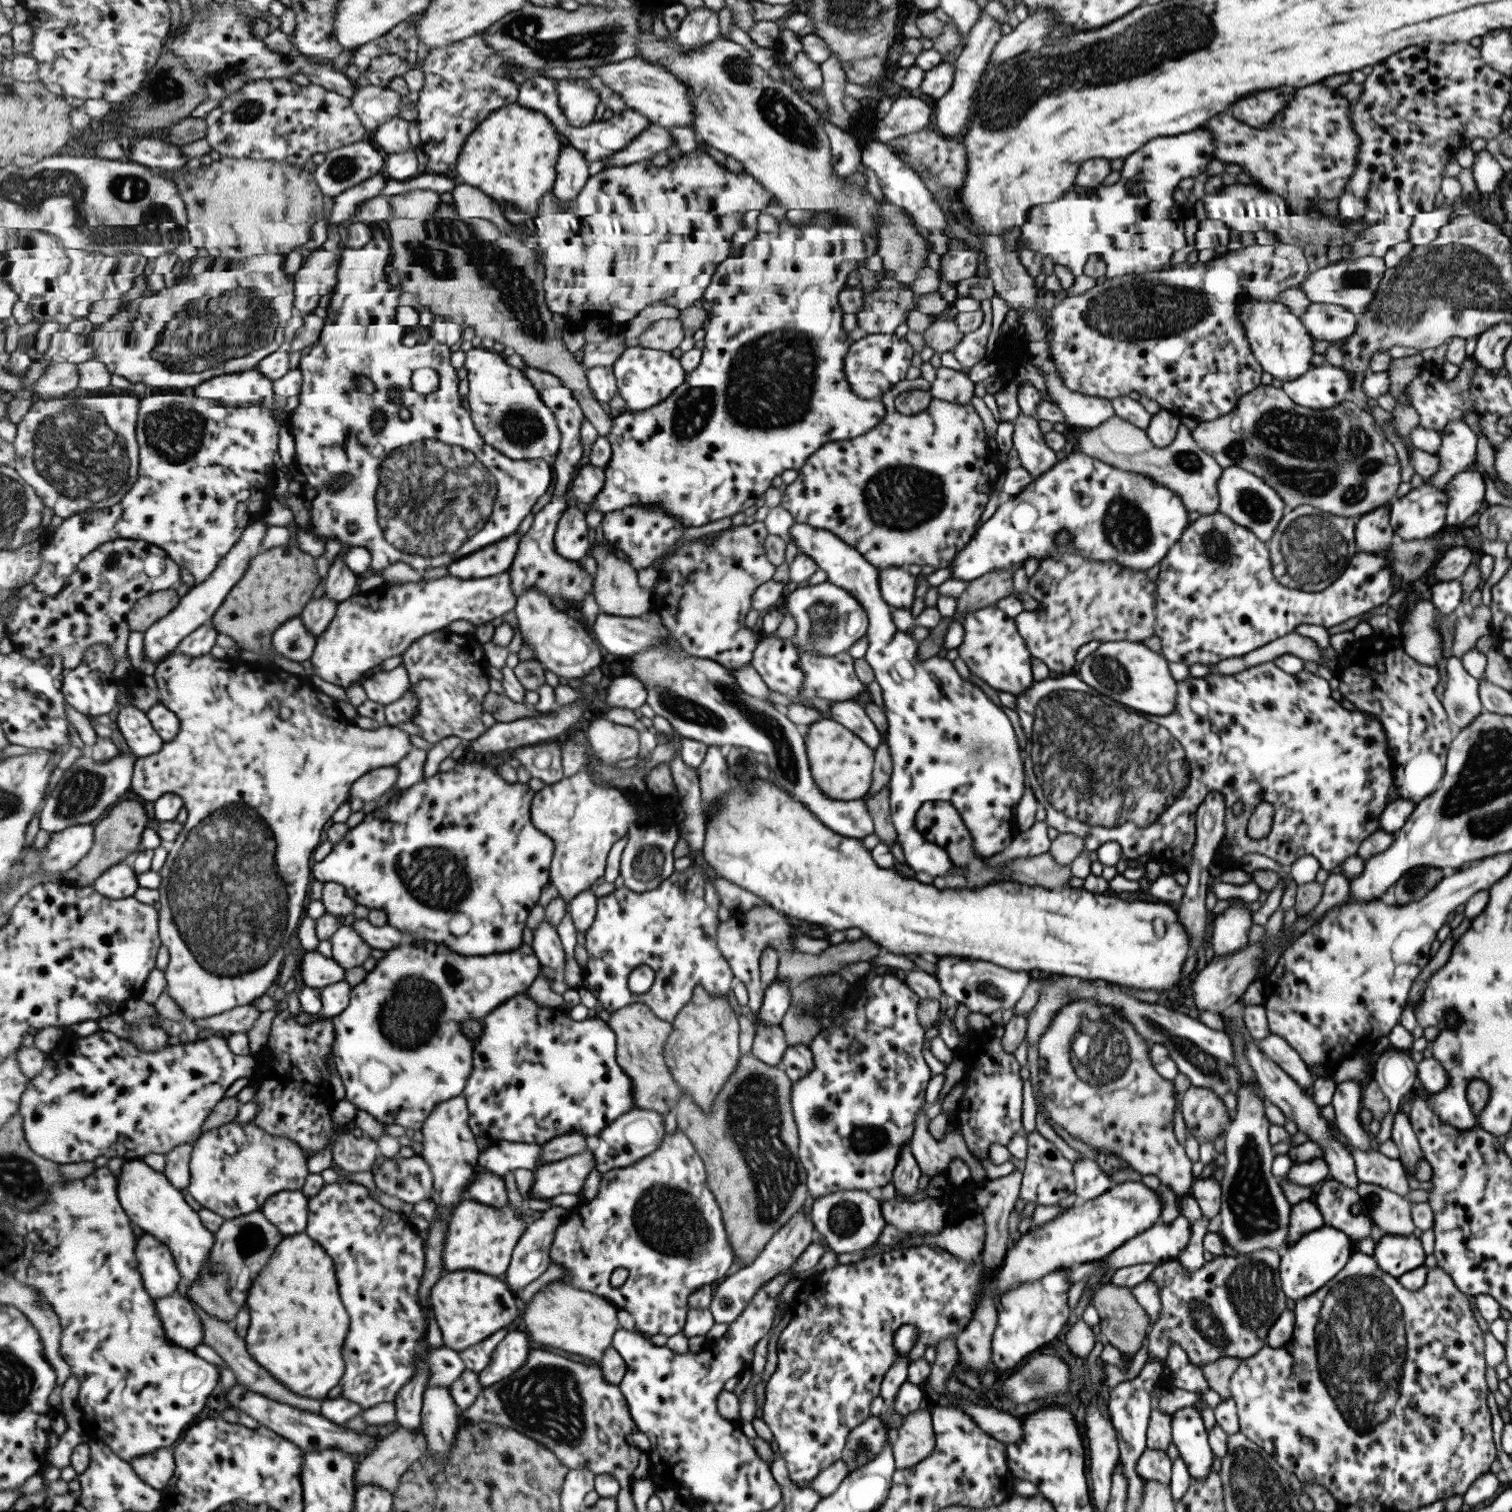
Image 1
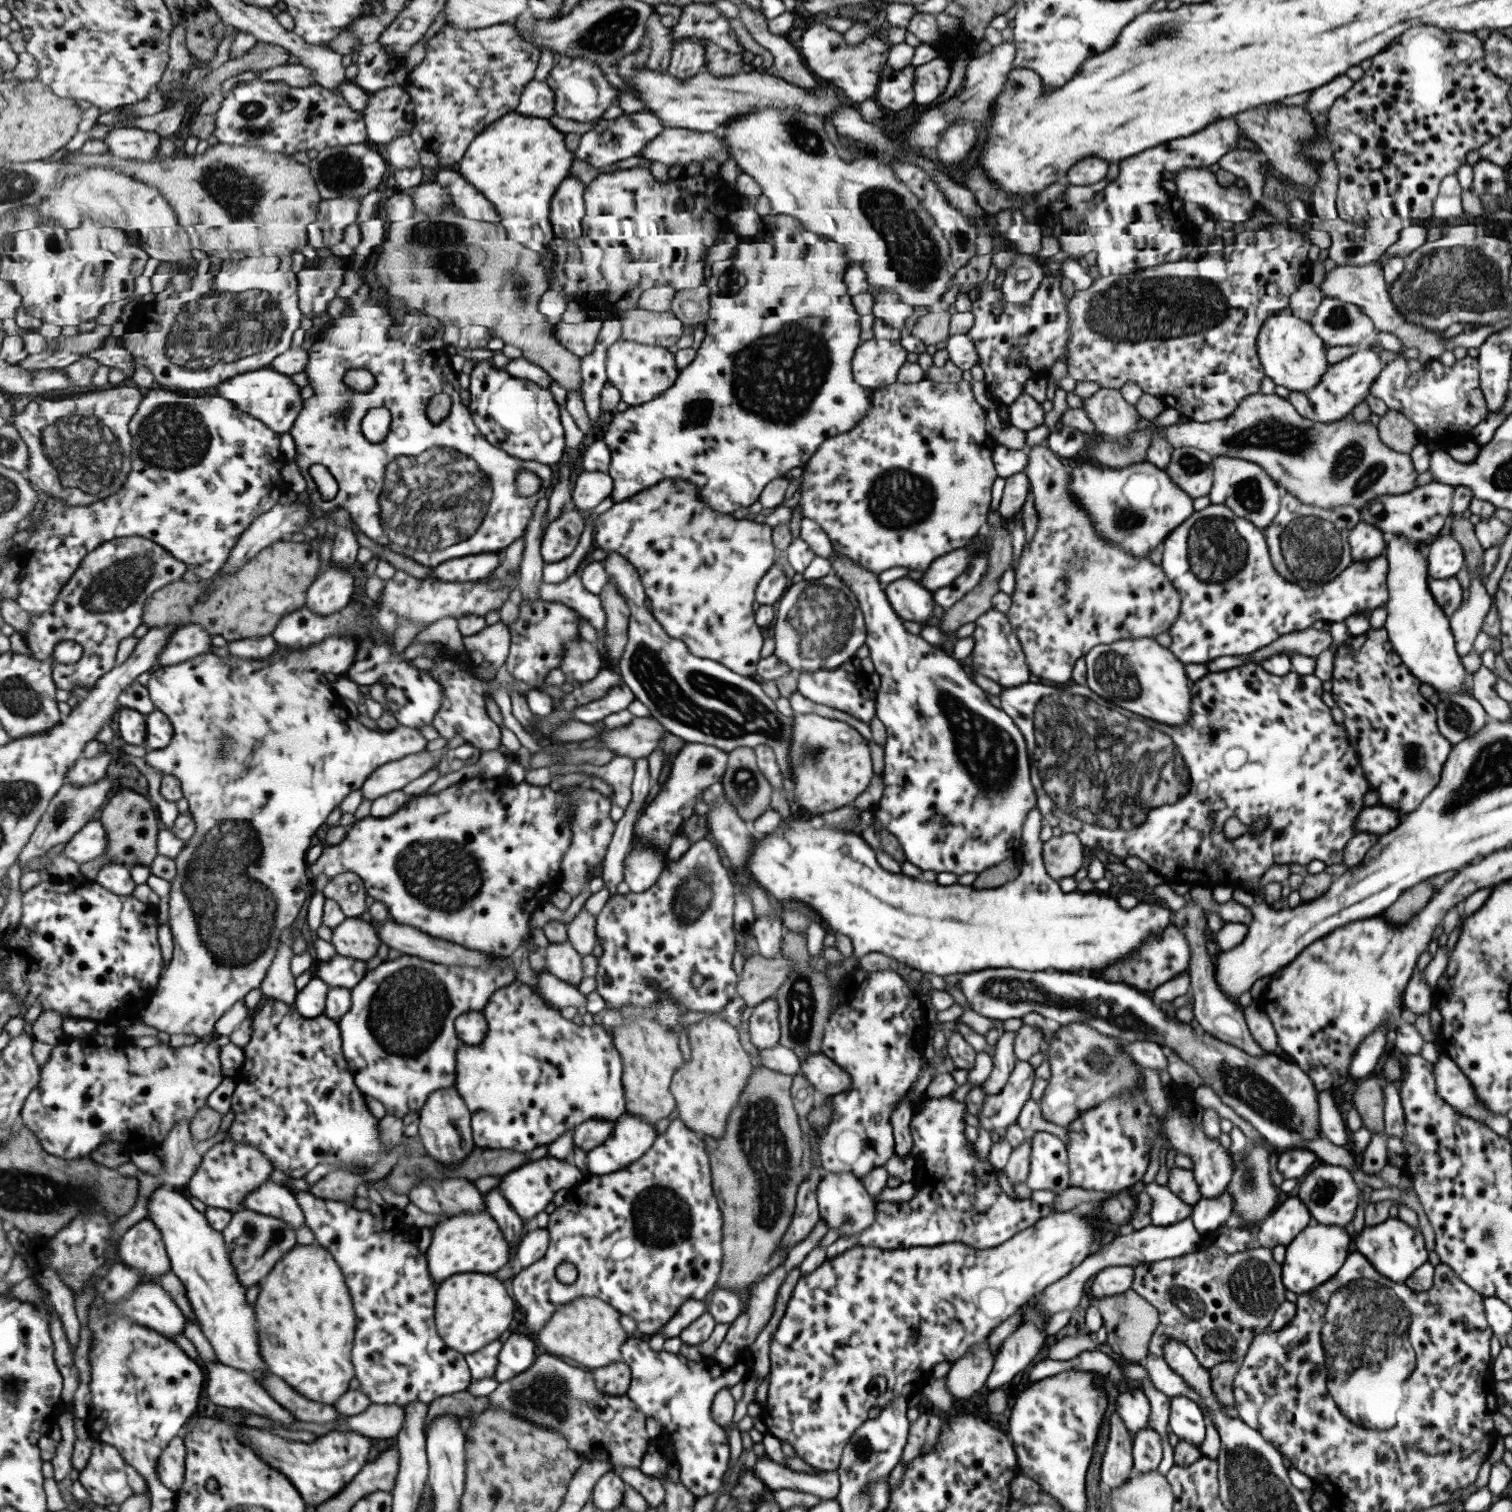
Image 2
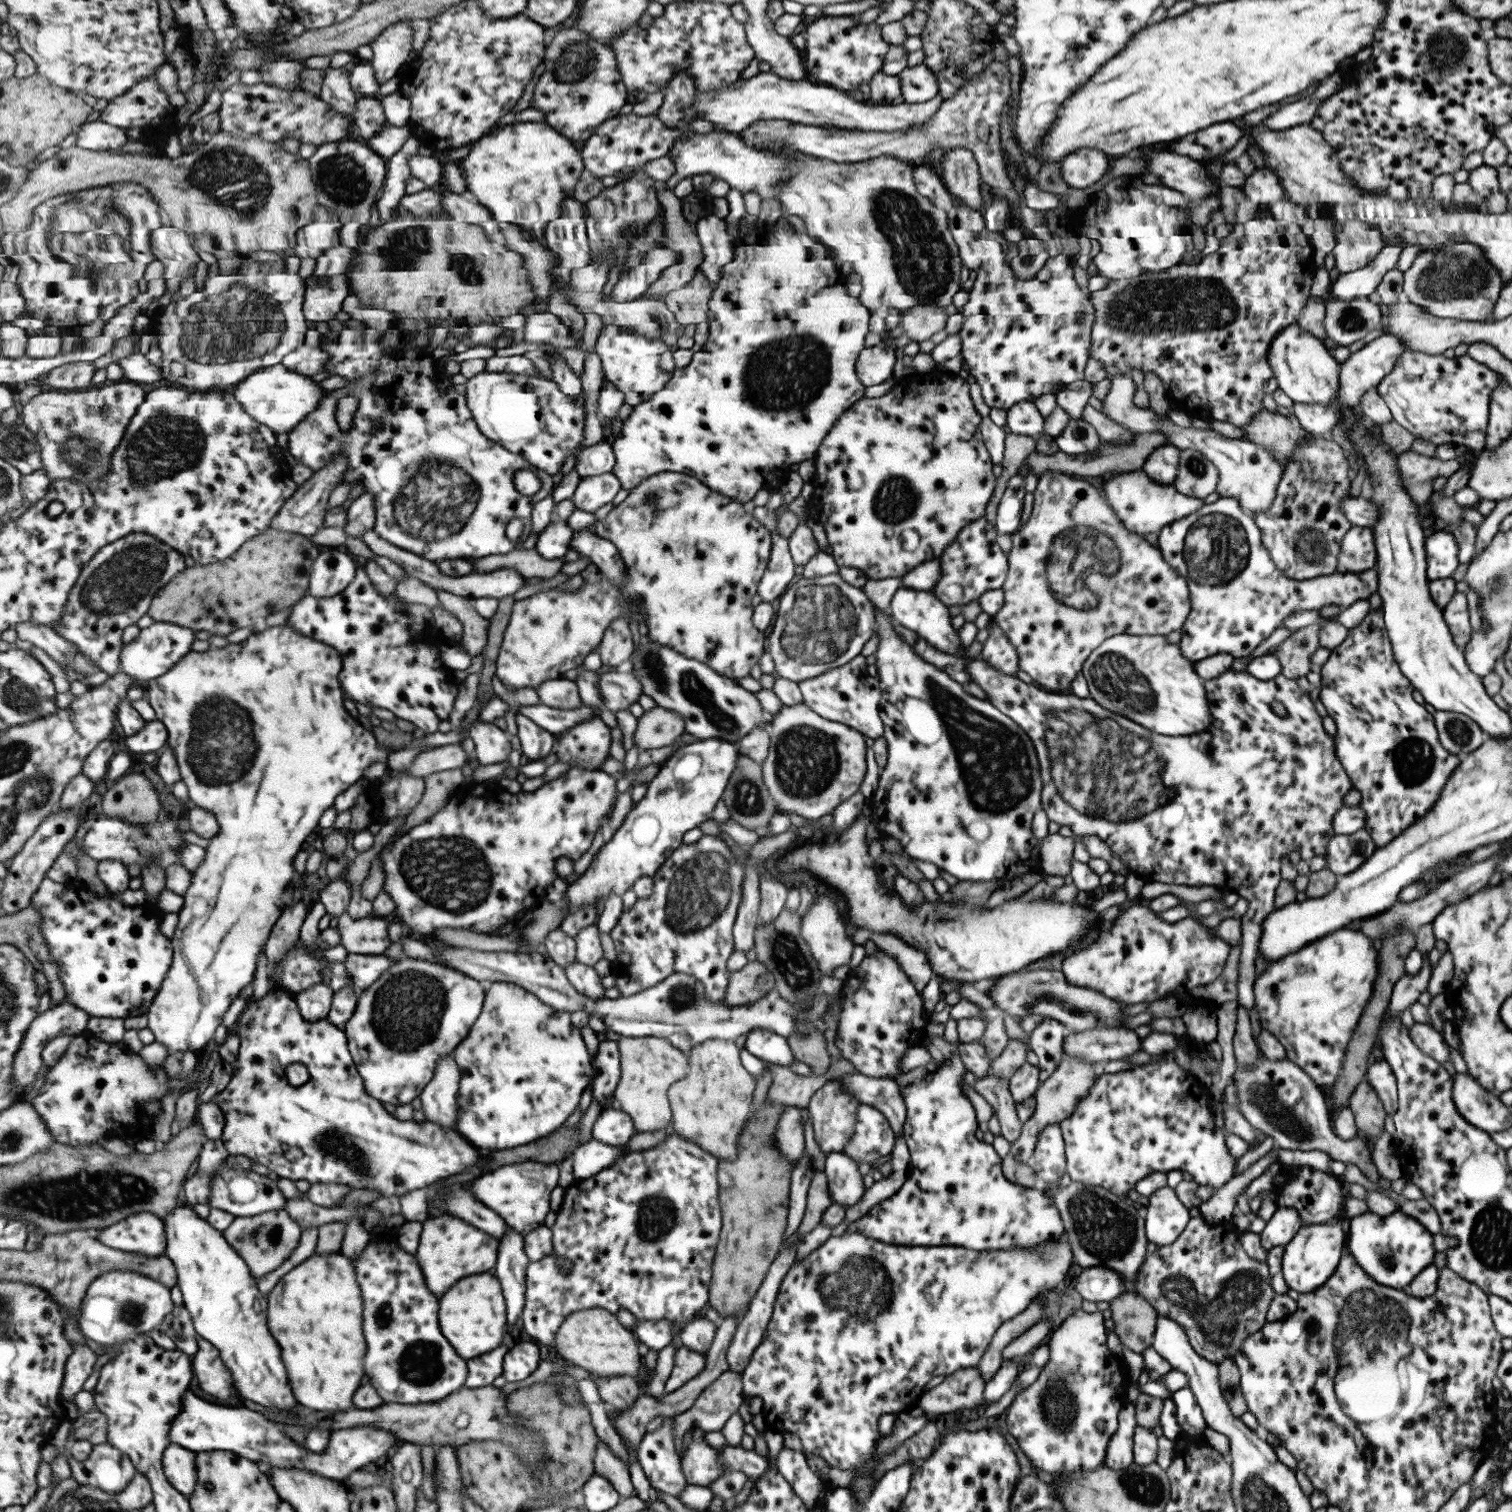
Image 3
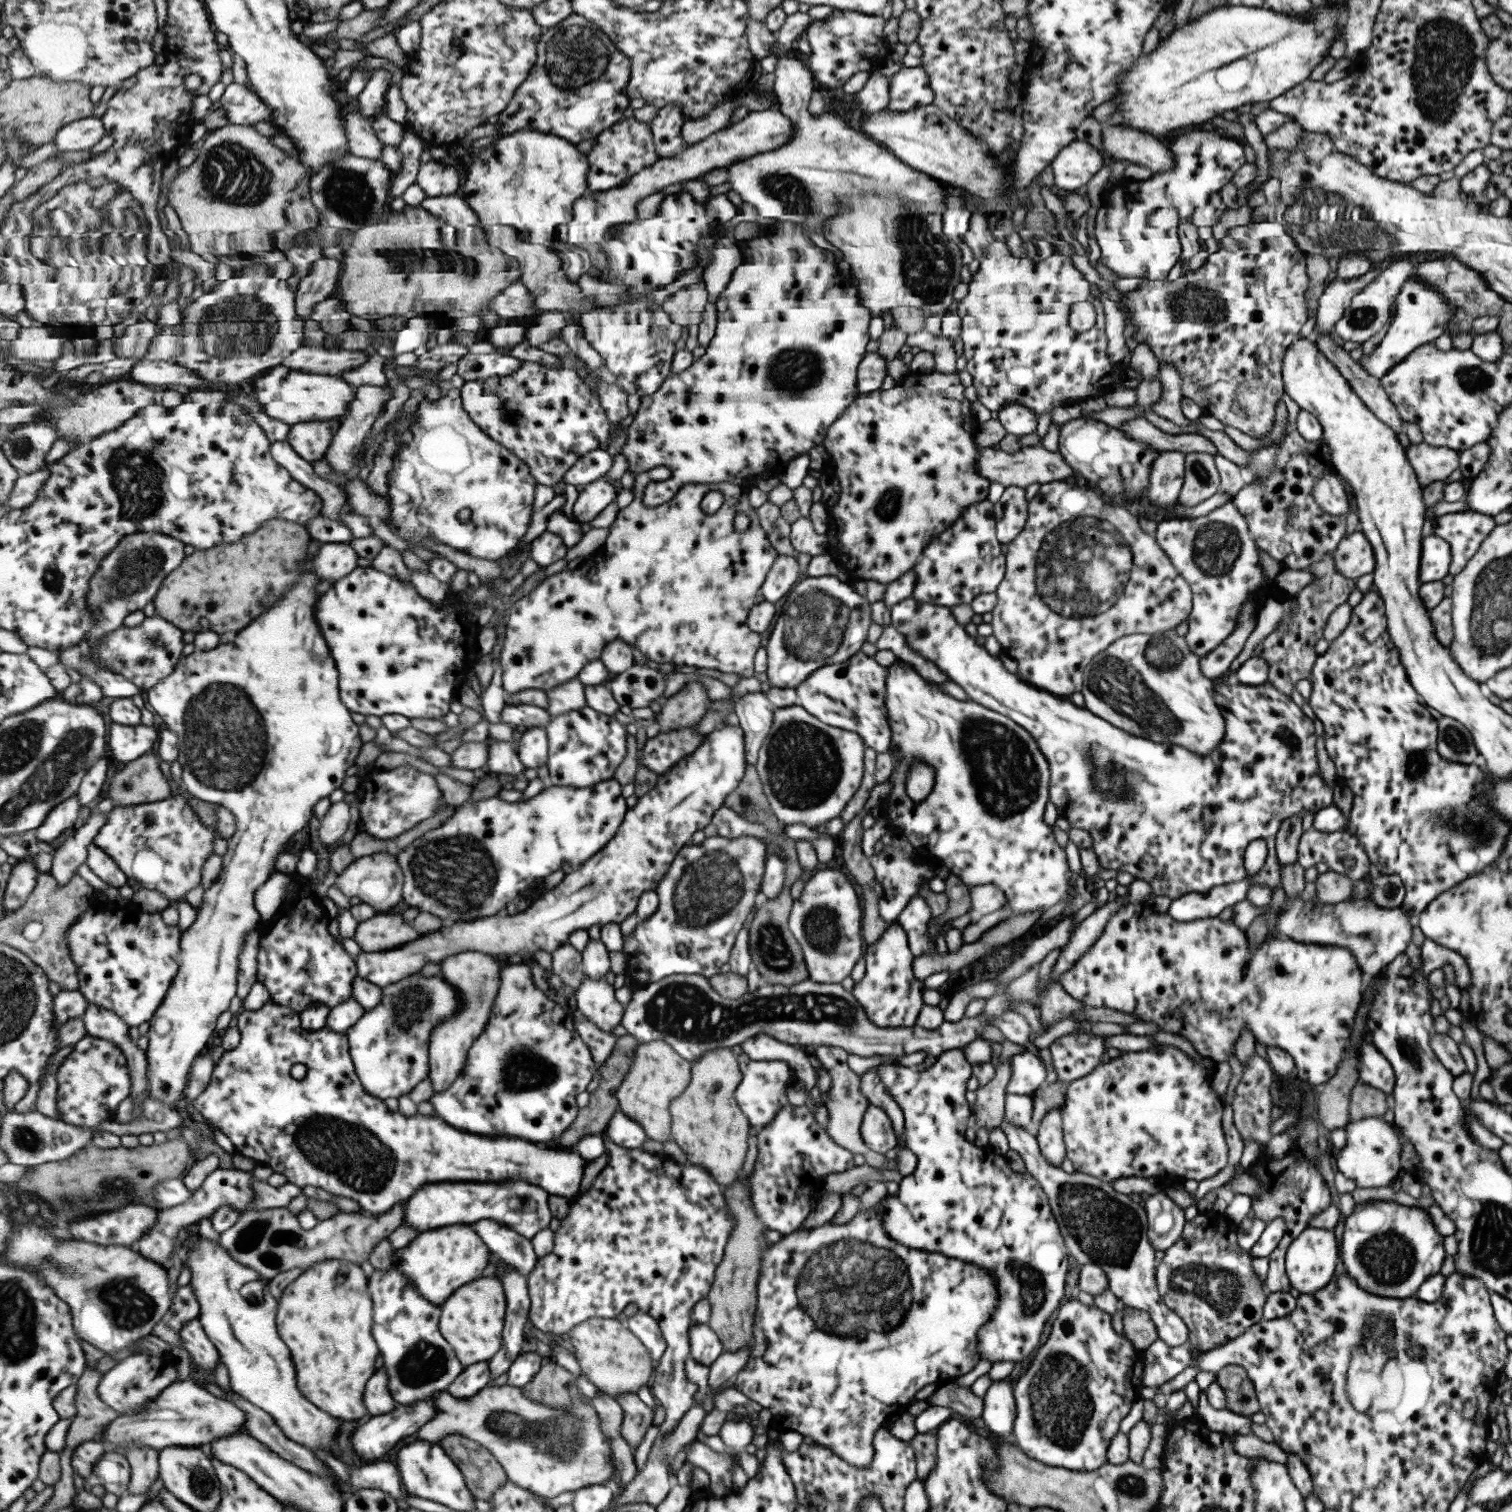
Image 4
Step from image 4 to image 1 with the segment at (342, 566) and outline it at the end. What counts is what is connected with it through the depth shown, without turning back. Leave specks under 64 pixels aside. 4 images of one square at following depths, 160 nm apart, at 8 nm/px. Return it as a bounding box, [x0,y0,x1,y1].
[300,595,339,636]

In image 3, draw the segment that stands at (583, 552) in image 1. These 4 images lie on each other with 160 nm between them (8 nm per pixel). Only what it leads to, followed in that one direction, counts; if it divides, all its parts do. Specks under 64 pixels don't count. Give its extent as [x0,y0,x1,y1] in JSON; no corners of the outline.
[536,521,576,560]

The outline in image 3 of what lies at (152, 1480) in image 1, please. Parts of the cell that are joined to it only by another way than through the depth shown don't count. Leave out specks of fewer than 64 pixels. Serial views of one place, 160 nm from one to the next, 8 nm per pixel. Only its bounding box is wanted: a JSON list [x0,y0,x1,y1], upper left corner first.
[164,1443,198,1499]

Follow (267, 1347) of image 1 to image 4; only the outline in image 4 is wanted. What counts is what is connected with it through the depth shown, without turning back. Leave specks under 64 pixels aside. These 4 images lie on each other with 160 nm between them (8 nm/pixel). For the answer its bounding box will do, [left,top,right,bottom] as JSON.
[279,1260,381,1420]

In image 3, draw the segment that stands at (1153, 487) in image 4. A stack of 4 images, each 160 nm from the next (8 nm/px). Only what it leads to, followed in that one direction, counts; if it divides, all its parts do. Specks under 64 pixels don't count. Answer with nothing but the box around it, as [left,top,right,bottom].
[1141,445,1180,484]

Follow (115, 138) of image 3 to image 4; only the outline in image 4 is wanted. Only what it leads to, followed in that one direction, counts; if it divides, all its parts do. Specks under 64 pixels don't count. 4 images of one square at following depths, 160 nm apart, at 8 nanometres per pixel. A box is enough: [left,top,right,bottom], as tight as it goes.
[54,117,106,152]

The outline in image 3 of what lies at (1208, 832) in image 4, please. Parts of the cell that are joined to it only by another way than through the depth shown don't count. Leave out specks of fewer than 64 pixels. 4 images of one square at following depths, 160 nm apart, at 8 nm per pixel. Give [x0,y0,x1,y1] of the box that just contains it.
[888,587,1351,1014]

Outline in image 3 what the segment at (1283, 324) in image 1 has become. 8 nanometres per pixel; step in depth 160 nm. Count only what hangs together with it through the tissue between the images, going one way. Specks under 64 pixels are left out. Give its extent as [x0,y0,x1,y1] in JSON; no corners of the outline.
[1267,324,1339,406]

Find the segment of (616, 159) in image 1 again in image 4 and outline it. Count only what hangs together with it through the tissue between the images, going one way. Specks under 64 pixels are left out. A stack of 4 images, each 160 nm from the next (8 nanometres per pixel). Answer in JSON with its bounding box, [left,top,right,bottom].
[726,41,947,236]

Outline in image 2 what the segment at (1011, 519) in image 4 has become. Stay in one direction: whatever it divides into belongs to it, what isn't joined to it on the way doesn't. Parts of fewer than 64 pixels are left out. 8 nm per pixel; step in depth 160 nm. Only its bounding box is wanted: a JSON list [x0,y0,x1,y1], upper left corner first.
[999,471,1029,520]

